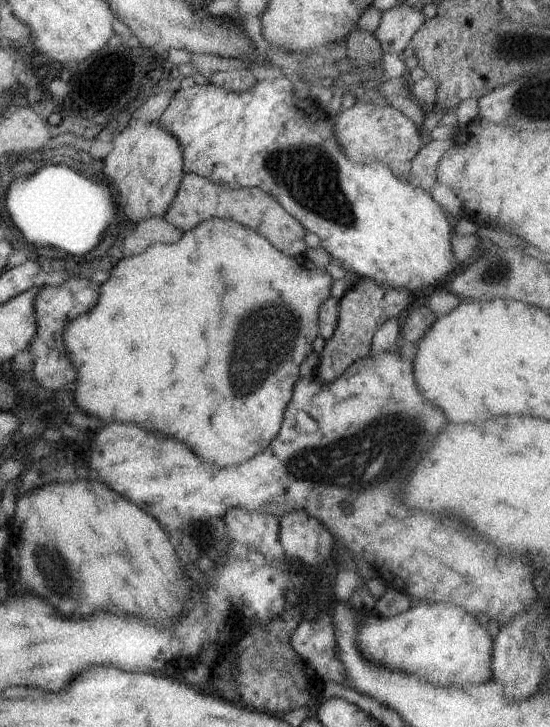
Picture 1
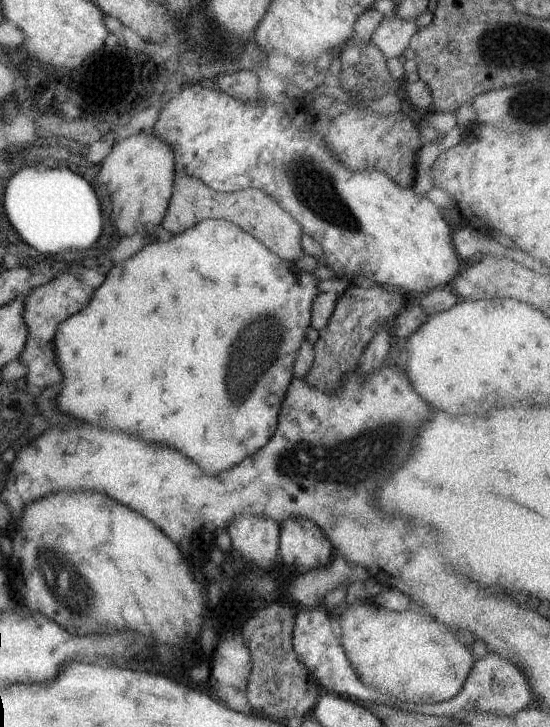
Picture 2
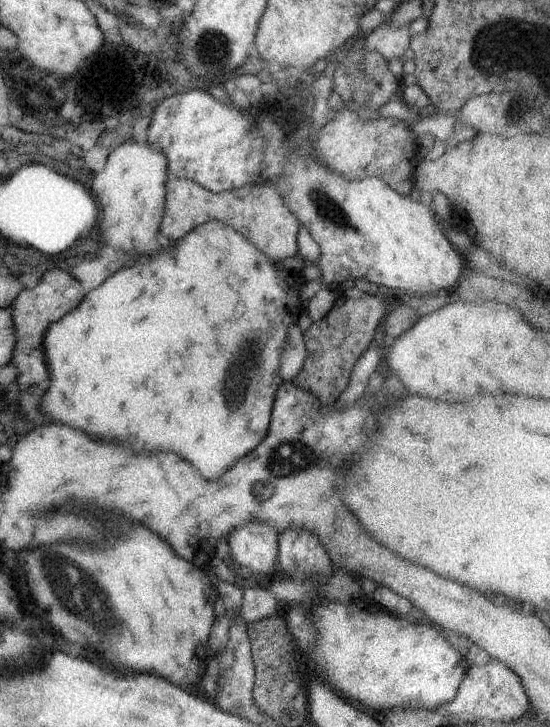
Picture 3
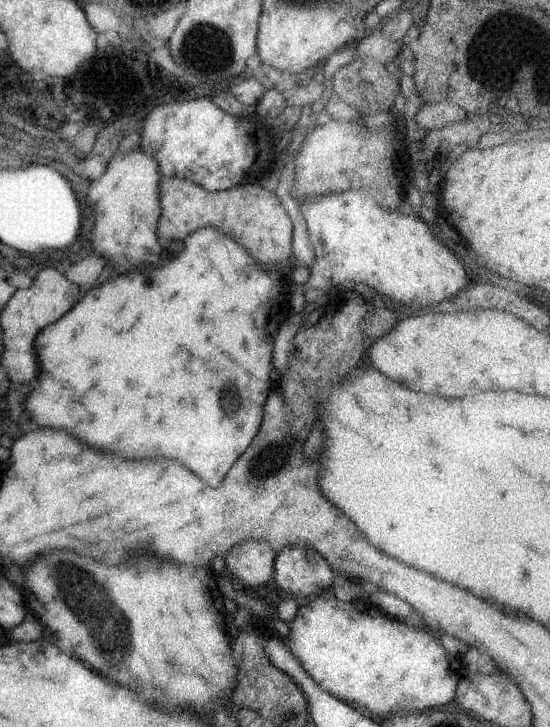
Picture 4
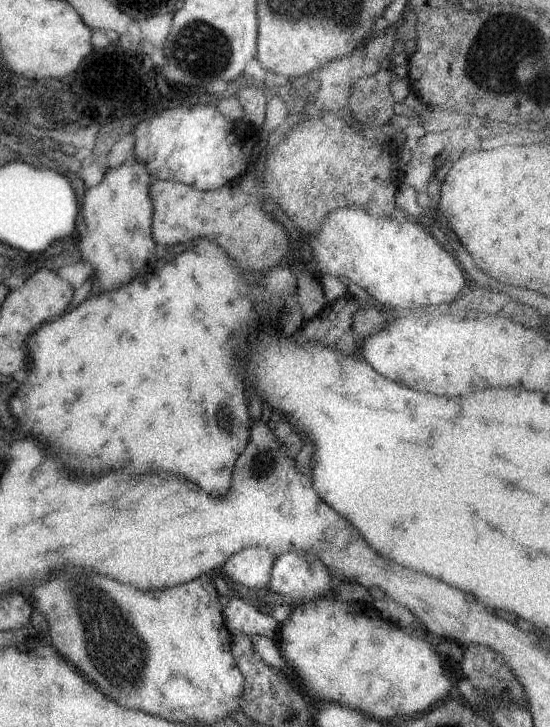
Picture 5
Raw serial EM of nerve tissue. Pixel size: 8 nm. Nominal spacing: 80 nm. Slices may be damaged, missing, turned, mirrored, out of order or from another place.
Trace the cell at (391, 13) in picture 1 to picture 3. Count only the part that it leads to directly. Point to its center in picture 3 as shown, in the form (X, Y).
(390, 42)

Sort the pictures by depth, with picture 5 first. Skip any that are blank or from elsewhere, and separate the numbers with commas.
5, 4, 3, 2, 1

